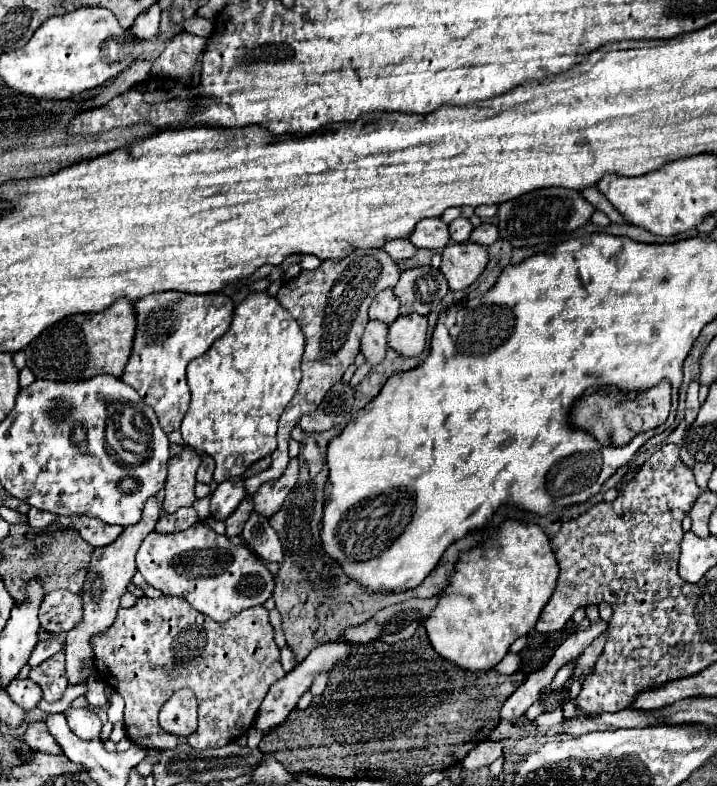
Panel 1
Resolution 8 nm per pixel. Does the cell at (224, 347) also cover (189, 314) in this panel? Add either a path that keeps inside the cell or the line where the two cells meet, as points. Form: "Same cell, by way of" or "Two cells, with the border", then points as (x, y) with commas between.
Two cells, with the border (196, 359), (200, 355), (204, 355), (212, 346), (212, 343), (216, 342), (216, 339), (220, 339), (222, 335), (226, 334), (233, 318)

